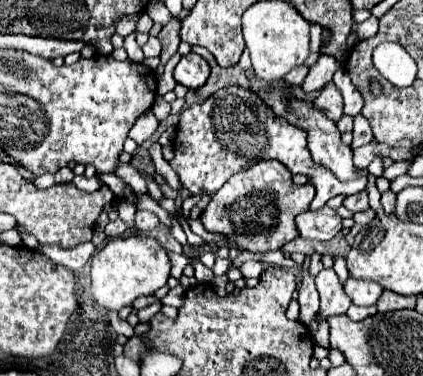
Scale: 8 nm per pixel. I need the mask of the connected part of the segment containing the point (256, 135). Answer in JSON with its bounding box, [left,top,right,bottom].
[170,87,366,209]

